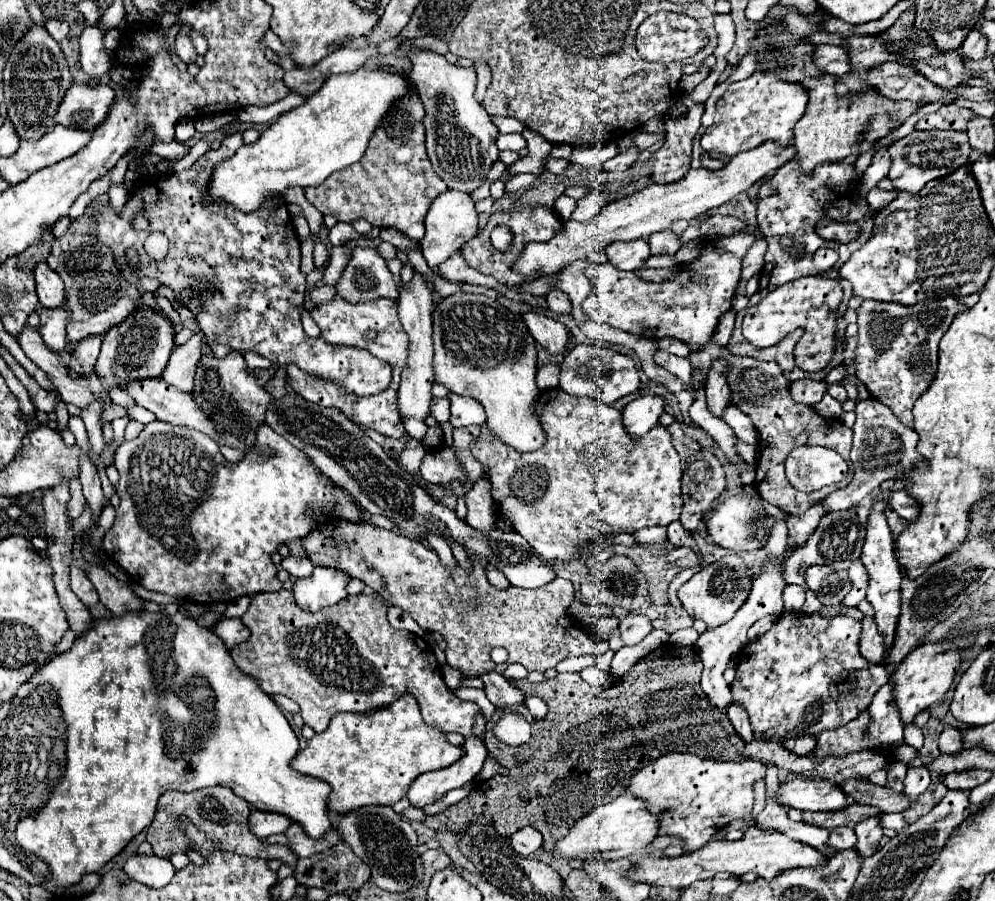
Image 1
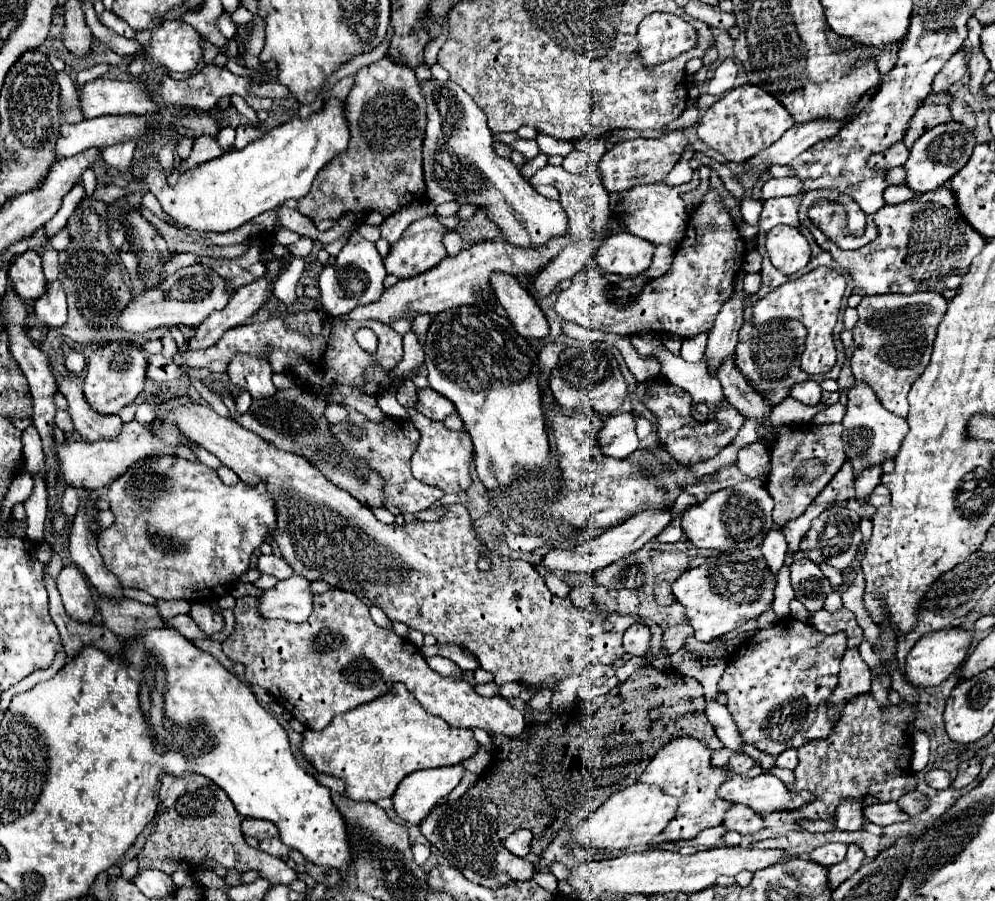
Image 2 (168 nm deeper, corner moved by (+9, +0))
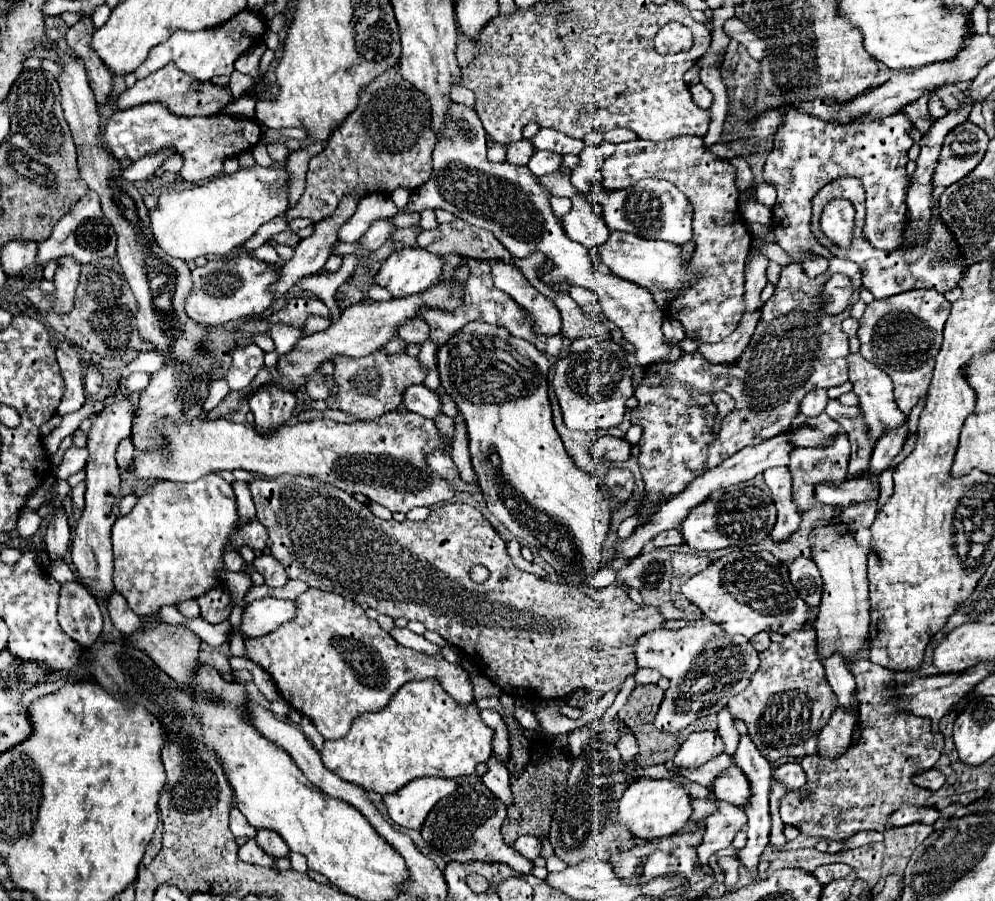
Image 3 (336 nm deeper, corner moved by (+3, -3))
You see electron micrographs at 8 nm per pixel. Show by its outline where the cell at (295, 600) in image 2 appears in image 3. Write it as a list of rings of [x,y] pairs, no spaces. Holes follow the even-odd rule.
[[[262,598],[250,602],[240,620],[242,638],[260,638],[276,630],[286,620],[292,620],[296,614],[296,604],[290,600]]]

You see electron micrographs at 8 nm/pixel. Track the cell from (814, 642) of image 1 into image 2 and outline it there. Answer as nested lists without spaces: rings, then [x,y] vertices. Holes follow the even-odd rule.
[[[792,617],[748,637],[718,683],[720,691],[728,695],[726,707],[742,739],[774,757],[810,741],[812,737],[806,737],[806,731],[826,711],[826,703],[838,685],[844,651],[844,631],[826,635]]]

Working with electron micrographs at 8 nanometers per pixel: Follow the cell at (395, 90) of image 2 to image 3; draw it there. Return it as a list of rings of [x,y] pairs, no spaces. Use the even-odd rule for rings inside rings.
[[[398,66],[390,68],[382,76],[378,76],[360,98],[358,108],[344,120],[344,124],[332,132],[328,138],[326,148],[310,160],[306,190],[296,208],[286,212],[288,220],[294,218],[310,218],[312,222],[320,222],[322,218],[332,216],[340,198],[348,192],[358,192],[360,196],[382,192],[390,196],[398,186],[406,186],[410,190],[420,188],[432,176],[432,150],[436,146],[436,136],[430,130],[430,104],[426,102],[424,94],[414,90],[410,82],[406,82],[398,74]]]

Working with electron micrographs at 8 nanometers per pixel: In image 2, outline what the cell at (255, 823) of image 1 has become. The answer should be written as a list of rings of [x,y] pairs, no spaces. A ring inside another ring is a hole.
[[[246,817],[242,821],[242,833],[246,837],[254,837],[254,839],[262,841],[266,837],[276,837],[278,835],[278,827],[272,821],[262,821],[262,819],[250,819],[250,817]]]

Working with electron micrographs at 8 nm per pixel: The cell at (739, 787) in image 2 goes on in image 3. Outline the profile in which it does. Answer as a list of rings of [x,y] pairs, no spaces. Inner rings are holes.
[[[736,766],[718,774],[718,778],[712,782],[710,788],[718,800],[724,800],[724,802],[734,804],[734,806],[744,806],[750,798],[748,778]]]

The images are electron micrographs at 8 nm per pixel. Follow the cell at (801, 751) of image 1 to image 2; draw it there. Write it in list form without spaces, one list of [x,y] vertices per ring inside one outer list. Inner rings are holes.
[[[788,749],[788,751],[780,753],[778,759],[776,759],[776,765],[778,767],[786,767],[786,769],[796,769],[796,765],[798,765],[798,751],[796,749]]]

